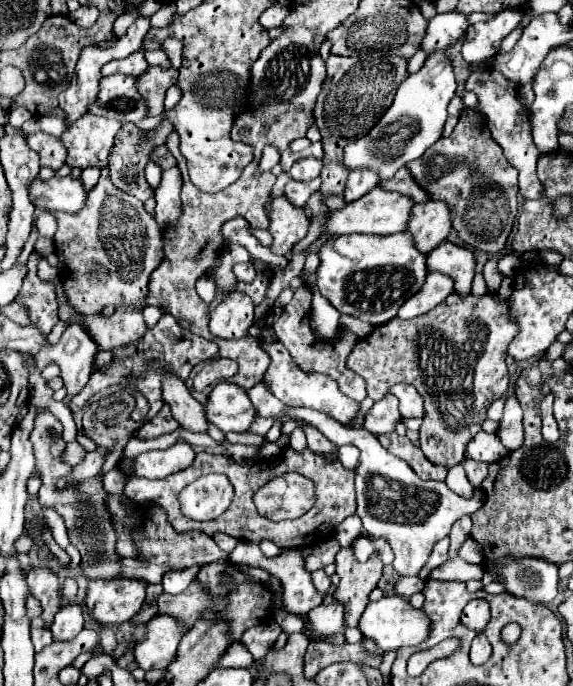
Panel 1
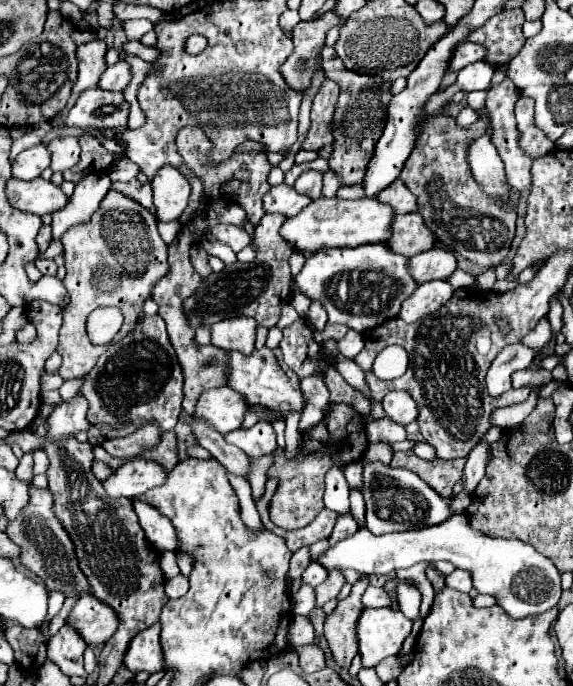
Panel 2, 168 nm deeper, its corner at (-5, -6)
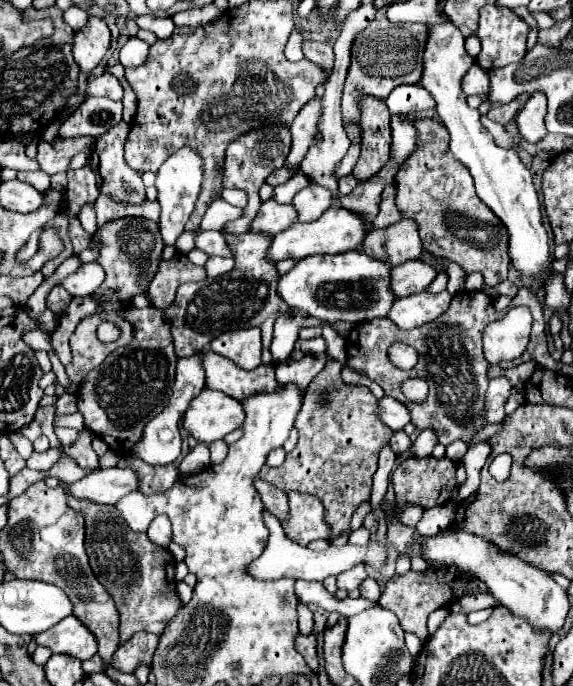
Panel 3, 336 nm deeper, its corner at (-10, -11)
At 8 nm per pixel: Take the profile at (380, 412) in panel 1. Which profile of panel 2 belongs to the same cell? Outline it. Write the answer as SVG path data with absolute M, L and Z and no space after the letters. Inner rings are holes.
M382 417L366 425L366 435L368 435L369 443L392 443L392 441L404 441L406 429L394 423L390 417Z

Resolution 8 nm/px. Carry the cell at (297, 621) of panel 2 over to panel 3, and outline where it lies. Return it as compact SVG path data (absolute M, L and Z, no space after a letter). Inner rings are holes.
M303 602L297 604L297 616L299 616L299 632L311 634L313 632L313 614Z

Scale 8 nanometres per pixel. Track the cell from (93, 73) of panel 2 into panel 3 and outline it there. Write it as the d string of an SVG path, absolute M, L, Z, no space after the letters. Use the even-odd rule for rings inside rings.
M89 16L87 24L75 32L73 56L83 72L91 72L109 48L109 28L101 16Z

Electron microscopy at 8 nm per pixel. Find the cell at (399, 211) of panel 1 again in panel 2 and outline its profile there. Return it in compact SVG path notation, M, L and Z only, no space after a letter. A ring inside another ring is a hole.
M320 197L312 201L304 211L296 217L284 221L280 233L284 239L304 253L316 253L322 247L358 247L362 243L384 243L392 237L392 221L394 209L378 199L358 199L358 201L342 201L342 199L326 199Z

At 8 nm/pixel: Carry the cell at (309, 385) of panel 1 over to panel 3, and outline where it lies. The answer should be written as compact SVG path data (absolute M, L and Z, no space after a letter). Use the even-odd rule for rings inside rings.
M205 352L201 356L201 362L205 368L205 376L207 376L205 388L221 390L235 400L241 400L243 396L249 396L251 392L279 388L273 366L261 364L255 370L247 372L215 352Z

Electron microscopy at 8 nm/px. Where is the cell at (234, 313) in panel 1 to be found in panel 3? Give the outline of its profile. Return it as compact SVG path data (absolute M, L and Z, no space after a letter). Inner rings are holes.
M231 330L217 336L209 348L231 362L235 362L243 370L253 370L261 364L261 330Z

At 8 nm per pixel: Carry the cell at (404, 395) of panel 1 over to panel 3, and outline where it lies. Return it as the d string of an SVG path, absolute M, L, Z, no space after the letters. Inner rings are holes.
M383 396L383 398L379 400L377 416L379 416L379 420L381 420L383 424L387 424L391 430L401 430L407 422L411 422L407 408L405 408L399 400L389 398L389 396Z

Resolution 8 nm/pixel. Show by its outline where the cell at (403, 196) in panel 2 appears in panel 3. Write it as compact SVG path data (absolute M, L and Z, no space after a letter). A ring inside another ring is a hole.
M389 184L383 194L381 194L381 204L379 204L379 214L373 222L373 228L387 228L395 224L401 218L401 212L395 206L395 186Z

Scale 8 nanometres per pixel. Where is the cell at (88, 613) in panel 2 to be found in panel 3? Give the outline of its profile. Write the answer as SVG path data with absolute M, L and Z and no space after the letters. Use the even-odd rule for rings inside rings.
M69 616L67 620L61 620L53 628L41 632L35 636L35 642L39 646L47 646L53 654L67 654L77 660L89 660L97 648L95 648L95 638L79 620Z

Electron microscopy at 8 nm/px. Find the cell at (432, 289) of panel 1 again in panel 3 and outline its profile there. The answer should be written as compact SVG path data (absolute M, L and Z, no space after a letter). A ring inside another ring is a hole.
M449 292L411 294L407 298L397 298L387 318L401 330L413 330L439 318L449 308L449 302L451 302Z

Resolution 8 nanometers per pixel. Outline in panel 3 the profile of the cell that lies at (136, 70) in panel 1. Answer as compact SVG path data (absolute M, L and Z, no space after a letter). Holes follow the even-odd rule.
M101 74L97 78L93 78L89 84L87 84L87 90L85 90L87 96L107 96L111 100L121 100L123 98L123 88L119 84L119 80L111 74Z

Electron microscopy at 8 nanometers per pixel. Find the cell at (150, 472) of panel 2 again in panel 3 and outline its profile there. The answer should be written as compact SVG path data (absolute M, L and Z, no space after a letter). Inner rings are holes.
M107 468L91 472L69 484L69 494L95 504L115 504L127 492L135 492L135 472L131 468Z

